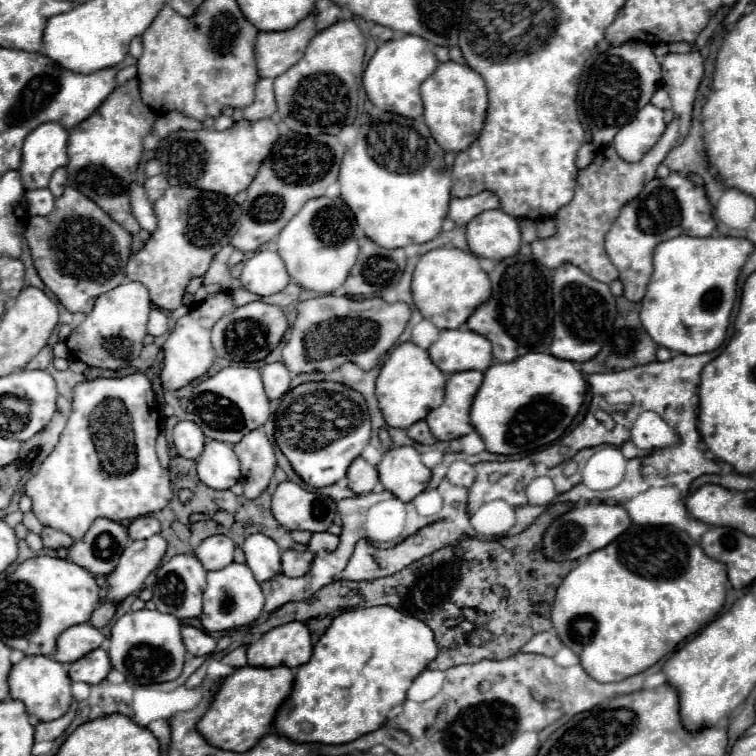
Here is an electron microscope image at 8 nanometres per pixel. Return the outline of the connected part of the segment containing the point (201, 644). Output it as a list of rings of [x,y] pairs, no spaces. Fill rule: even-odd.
[[[187,624],[181,628],[181,636],[183,636],[183,644],[191,656],[209,656],[209,654],[213,654],[213,650],[217,646],[215,638],[209,636],[205,630],[199,630],[199,628],[193,628]]]

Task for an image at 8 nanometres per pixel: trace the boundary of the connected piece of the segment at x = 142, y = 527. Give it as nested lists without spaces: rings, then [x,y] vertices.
[[[141,516],[129,524],[129,538],[131,540],[145,540],[151,538],[161,530],[161,524],[153,516]]]

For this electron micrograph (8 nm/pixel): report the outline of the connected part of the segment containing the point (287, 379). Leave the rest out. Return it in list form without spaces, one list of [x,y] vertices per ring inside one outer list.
[[[267,364],[261,370],[265,394],[269,398],[281,398],[285,392],[291,390],[291,372],[285,368],[285,364]]]

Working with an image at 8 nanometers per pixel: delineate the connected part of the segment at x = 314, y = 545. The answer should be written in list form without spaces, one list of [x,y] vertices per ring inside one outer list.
[[[321,532],[321,534],[313,534],[309,544],[307,544],[307,550],[311,554],[319,554],[319,552],[333,552],[339,544],[339,538],[329,534],[329,532]]]

